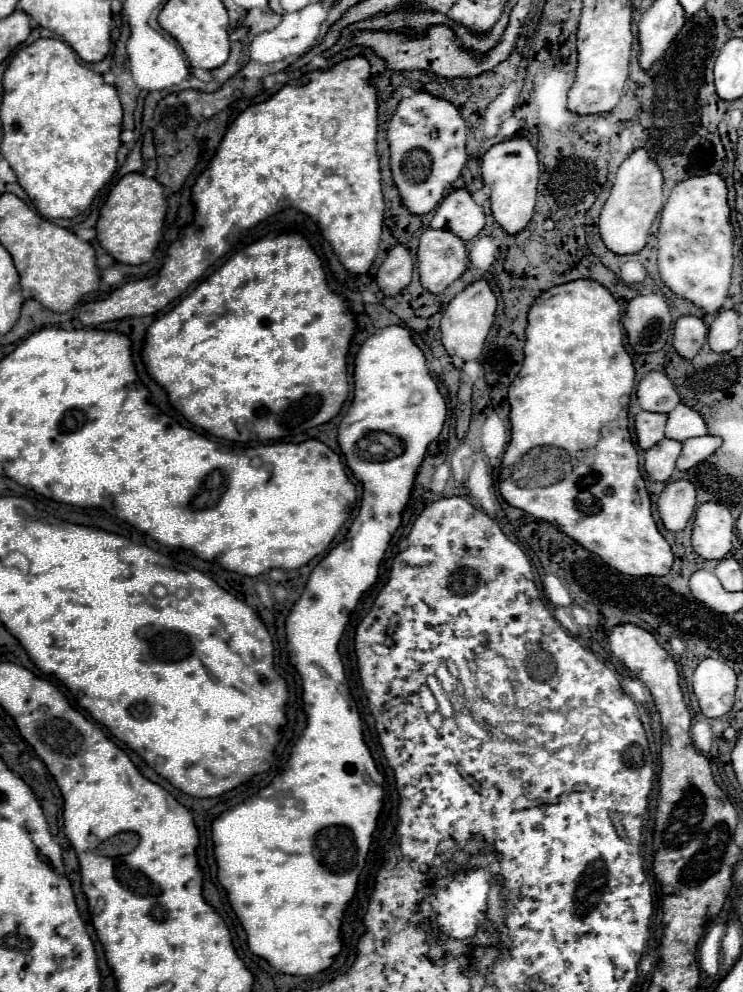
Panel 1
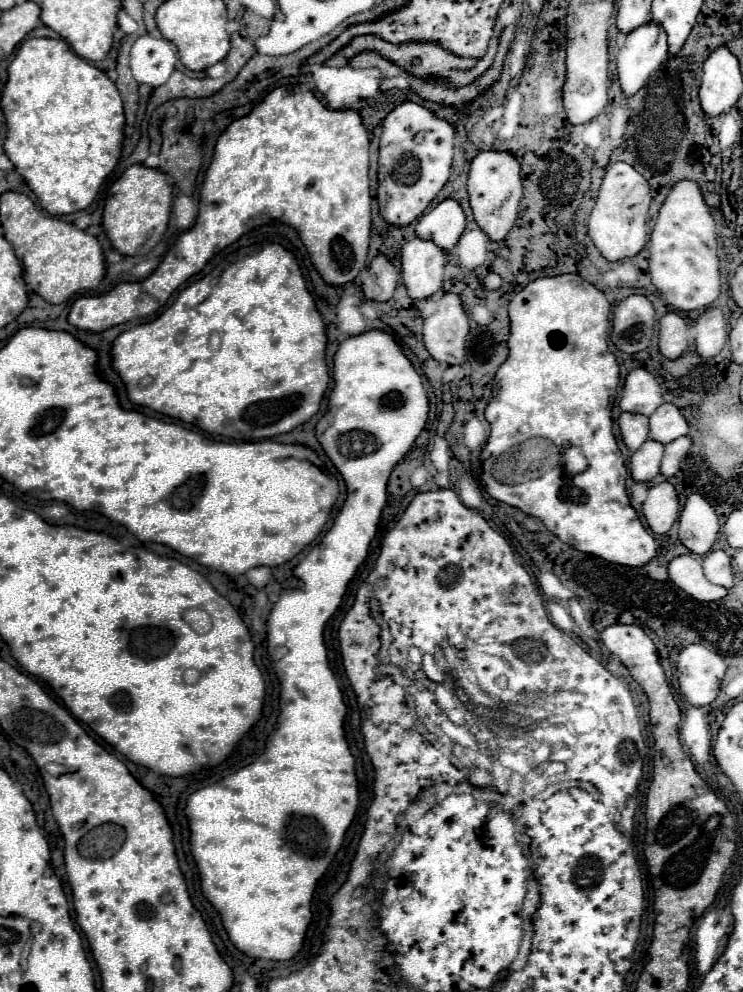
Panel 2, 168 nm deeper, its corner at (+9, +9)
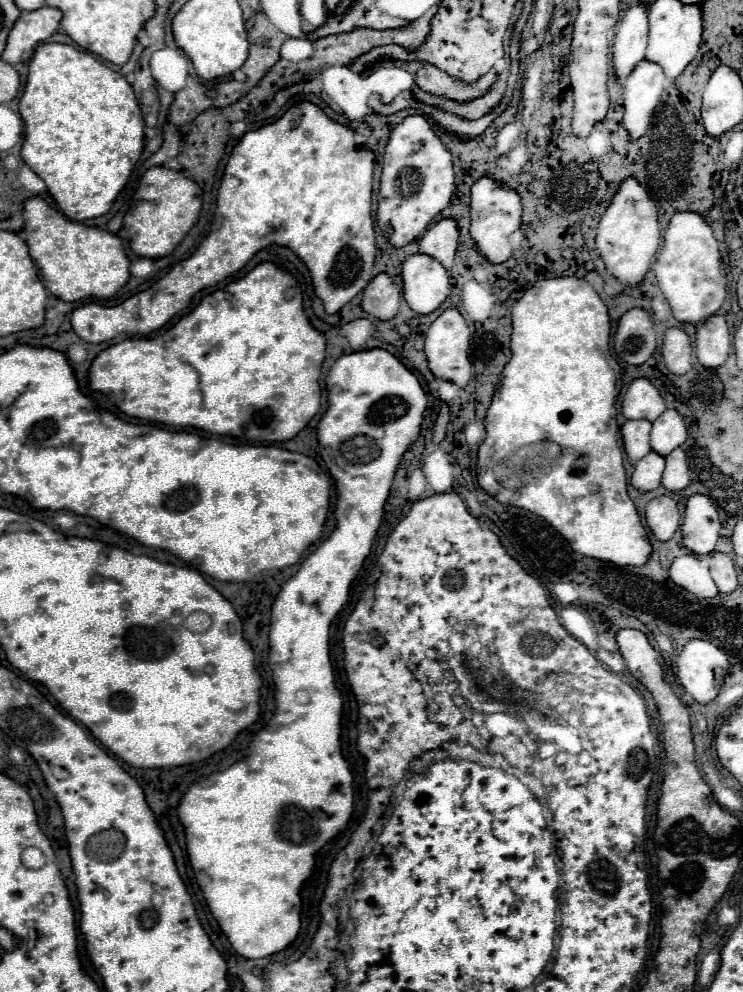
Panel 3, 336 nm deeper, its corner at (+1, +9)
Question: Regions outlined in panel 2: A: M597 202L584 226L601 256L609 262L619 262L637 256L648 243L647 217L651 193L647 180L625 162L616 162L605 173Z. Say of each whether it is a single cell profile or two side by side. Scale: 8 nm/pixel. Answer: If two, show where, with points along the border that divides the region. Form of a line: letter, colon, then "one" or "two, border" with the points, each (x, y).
A: one

